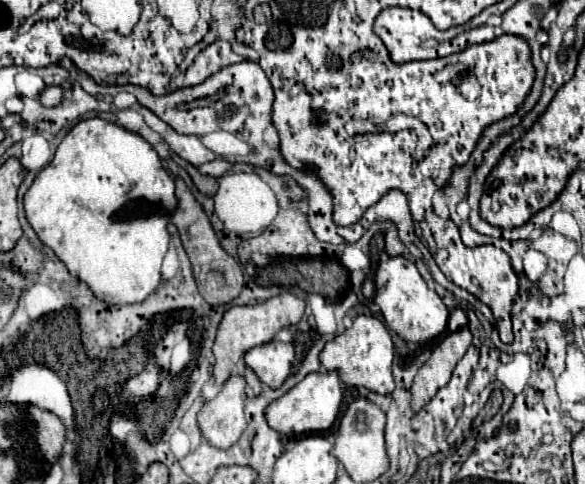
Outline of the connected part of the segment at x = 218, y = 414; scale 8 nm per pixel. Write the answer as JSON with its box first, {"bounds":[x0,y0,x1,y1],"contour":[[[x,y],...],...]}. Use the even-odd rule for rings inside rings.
{"bounds":[197,375,247,449],"contour":[[[231,375],[217,397],[207,401],[197,415],[197,423],[207,443],[219,449],[227,449],[241,437],[247,427],[243,405],[245,379],[243,375]]]}

